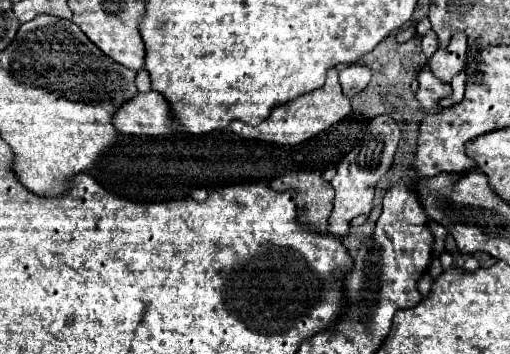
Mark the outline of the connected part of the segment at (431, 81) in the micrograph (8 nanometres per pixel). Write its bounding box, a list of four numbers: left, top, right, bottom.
[417,64,451,108]

